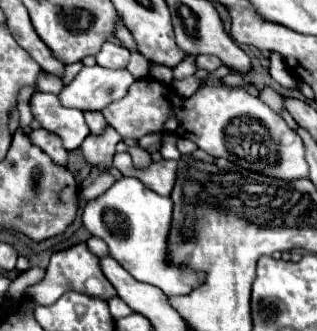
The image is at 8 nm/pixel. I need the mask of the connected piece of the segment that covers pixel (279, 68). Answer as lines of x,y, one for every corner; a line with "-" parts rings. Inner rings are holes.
271,51
271,57
269,57
269,59
271,59
271,65
269,65
269,73
271,73
271,77
273,77
281,87
285,87
285,89
289,89
289,87
297,87
297,85
295,85
295,79
291,77
291,73
289,73
285,61
283,61
283,57
281,57
279,53

